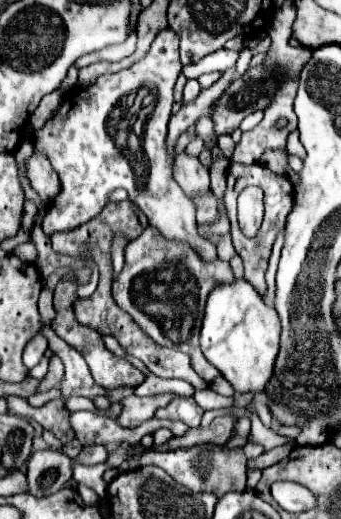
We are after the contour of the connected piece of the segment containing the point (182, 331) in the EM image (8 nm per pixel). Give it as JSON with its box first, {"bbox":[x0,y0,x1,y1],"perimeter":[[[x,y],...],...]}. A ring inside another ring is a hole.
{"bbox":[112,227,234,381],"perimeter":[[[148,227],[138,239],[126,245],[126,265],[112,283],[112,295],[116,305],[126,311],[156,345],[188,353],[198,375],[212,381],[220,373],[202,355],[198,335],[208,293],[218,285],[230,283],[234,283],[234,273],[228,263],[204,263],[188,245],[164,239],[156,229]]]}

